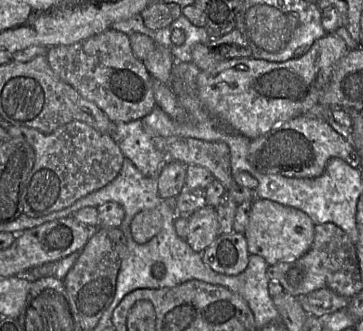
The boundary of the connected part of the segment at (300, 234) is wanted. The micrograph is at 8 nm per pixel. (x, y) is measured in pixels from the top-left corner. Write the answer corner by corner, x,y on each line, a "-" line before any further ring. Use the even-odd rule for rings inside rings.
255,198
251,203
249,223
244,232
248,251
263,257
270,266
302,257
314,240
315,224
304,212
274,201

